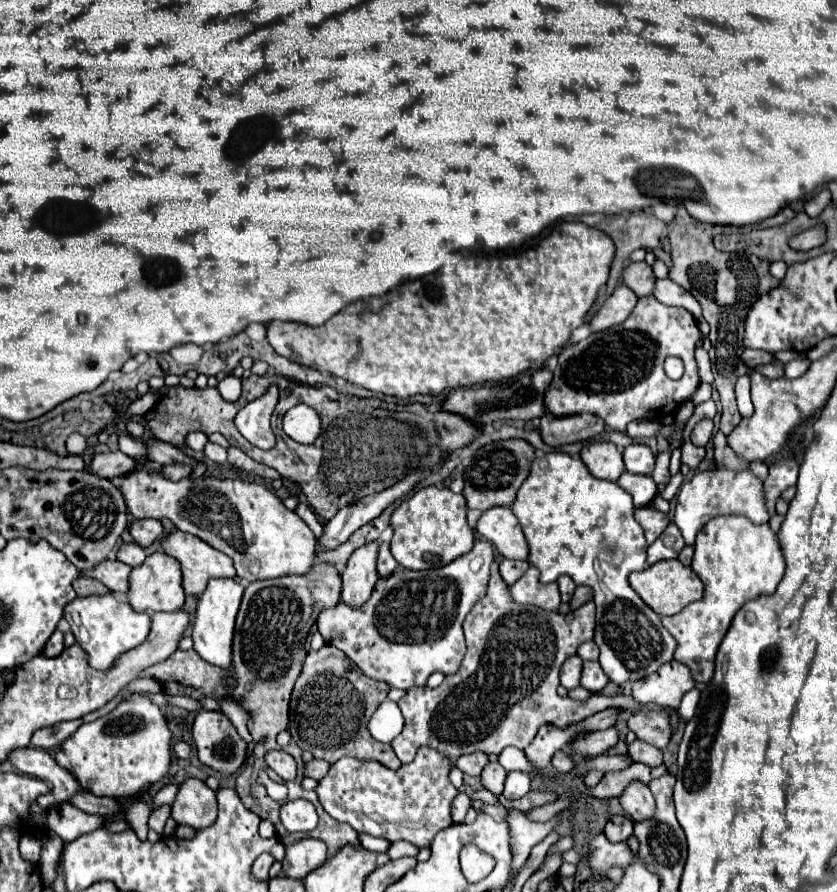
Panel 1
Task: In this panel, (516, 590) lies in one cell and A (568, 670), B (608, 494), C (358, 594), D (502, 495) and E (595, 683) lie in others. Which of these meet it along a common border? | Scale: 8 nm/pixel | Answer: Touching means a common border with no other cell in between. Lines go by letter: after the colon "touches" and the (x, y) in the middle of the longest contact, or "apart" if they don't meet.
A: apart
B: touches (539, 575)
C: apart
D: apart
E: apart

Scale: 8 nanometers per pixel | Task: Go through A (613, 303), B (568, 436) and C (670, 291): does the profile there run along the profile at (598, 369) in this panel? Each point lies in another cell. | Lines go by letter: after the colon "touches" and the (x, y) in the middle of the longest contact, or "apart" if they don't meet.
A: touches (619, 323)
B: touches (580, 413)
C: touches (674, 305)

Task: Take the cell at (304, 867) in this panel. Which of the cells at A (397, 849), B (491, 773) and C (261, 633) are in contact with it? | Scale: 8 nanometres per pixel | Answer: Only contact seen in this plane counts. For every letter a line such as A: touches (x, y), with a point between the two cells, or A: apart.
A: apart
B: apart
C: touches (295, 841)

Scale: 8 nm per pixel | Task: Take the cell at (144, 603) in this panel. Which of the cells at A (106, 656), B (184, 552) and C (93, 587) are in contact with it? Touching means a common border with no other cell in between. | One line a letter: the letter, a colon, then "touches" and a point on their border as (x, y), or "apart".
A: touches (137, 611)
B: touches (180, 568)
C: apart

